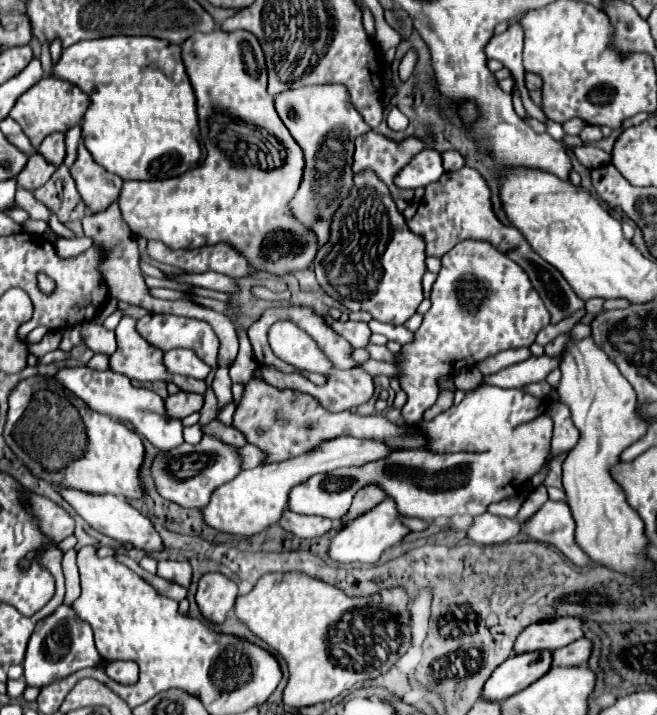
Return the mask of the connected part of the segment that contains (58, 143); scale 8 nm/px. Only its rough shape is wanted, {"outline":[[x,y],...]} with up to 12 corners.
{"outline":[[64,132],[50,134],[38,152],[52,164],[66,156]]}

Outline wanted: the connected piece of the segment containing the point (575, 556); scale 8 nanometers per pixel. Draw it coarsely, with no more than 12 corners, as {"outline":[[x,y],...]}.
{"outline":[[548,500],[520,528],[554,544],[574,566],[592,568],[572,536],[566,502]]}

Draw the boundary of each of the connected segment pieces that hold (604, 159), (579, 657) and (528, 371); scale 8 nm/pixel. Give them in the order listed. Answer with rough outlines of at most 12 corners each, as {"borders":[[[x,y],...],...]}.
{"borders":[[[592,146],[574,147],[572,154],[586,168],[610,164],[610,154]],[[580,638],[554,652],[554,666],[586,666],[592,642]],[[530,356],[484,376],[492,386],[522,388],[544,380],[558,358]]]}

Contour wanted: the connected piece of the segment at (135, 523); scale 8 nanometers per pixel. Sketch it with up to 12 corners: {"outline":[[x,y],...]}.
{"outline":[[54,490],[94,530],[162,550],[152,522],[114,494]]}

